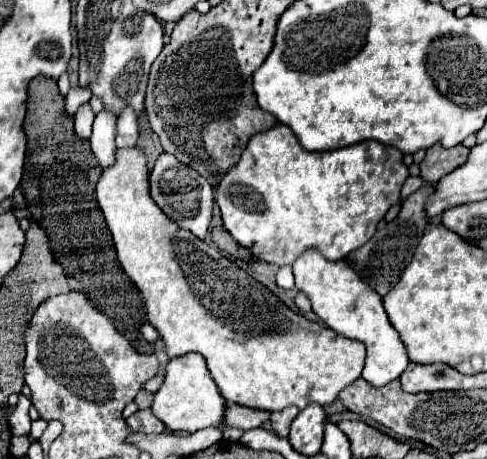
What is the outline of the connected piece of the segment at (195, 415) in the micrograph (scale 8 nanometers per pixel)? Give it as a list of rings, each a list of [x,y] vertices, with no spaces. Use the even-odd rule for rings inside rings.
[[[186,354],[186,356],[170,360],[170,364],[166,368],[166,380],[154,396],[152,412],[172,432],[190,432],[192,434],[196,430],[214,426],[214,428],[220,428],[224,438],[232,440],[232,442],[238,442],[240,436],[244,434],[244,430],[240,430],[240,428],[224,426],[226,400],[224,400],[224,396],[220,396],[220,390],[216,388],[212,374],[208,372],[206,360],[200,354]]]

